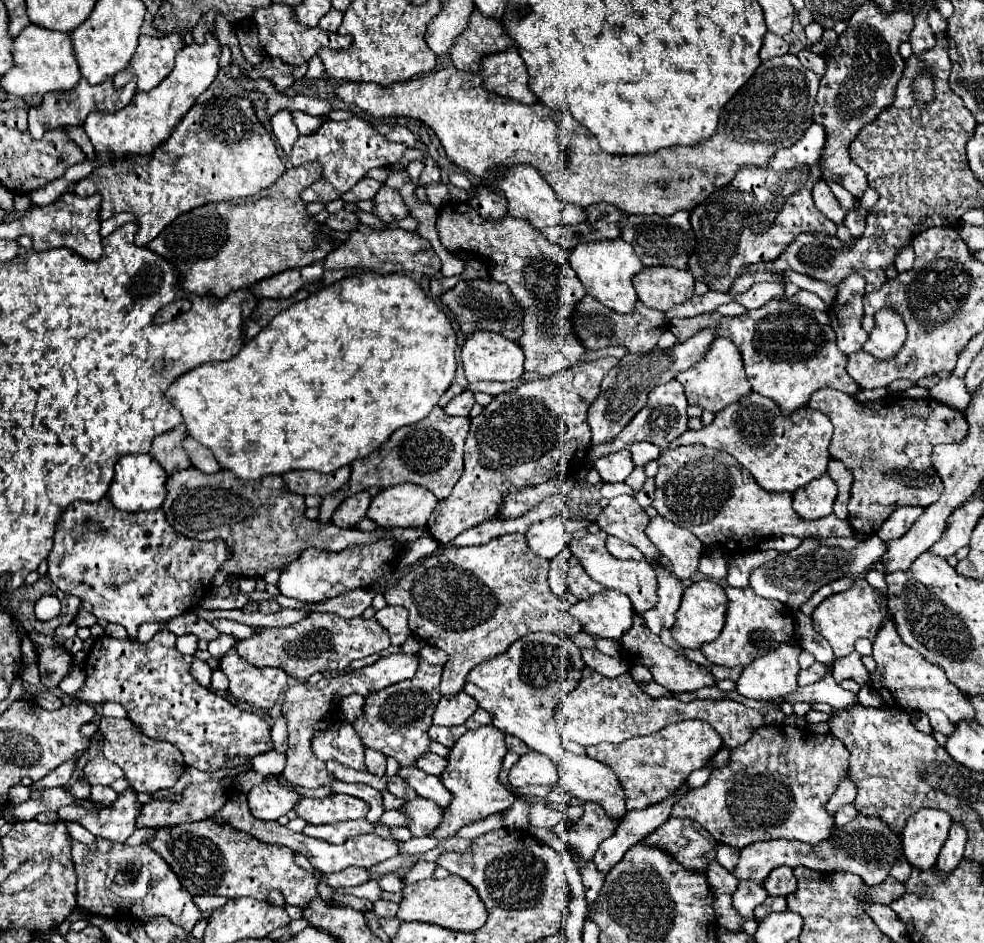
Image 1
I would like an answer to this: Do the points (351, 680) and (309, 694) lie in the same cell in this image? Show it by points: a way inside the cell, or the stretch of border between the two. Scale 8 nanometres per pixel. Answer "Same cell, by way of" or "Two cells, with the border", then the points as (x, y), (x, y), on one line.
Same cell, by way of (327, 698), (320, 698)

